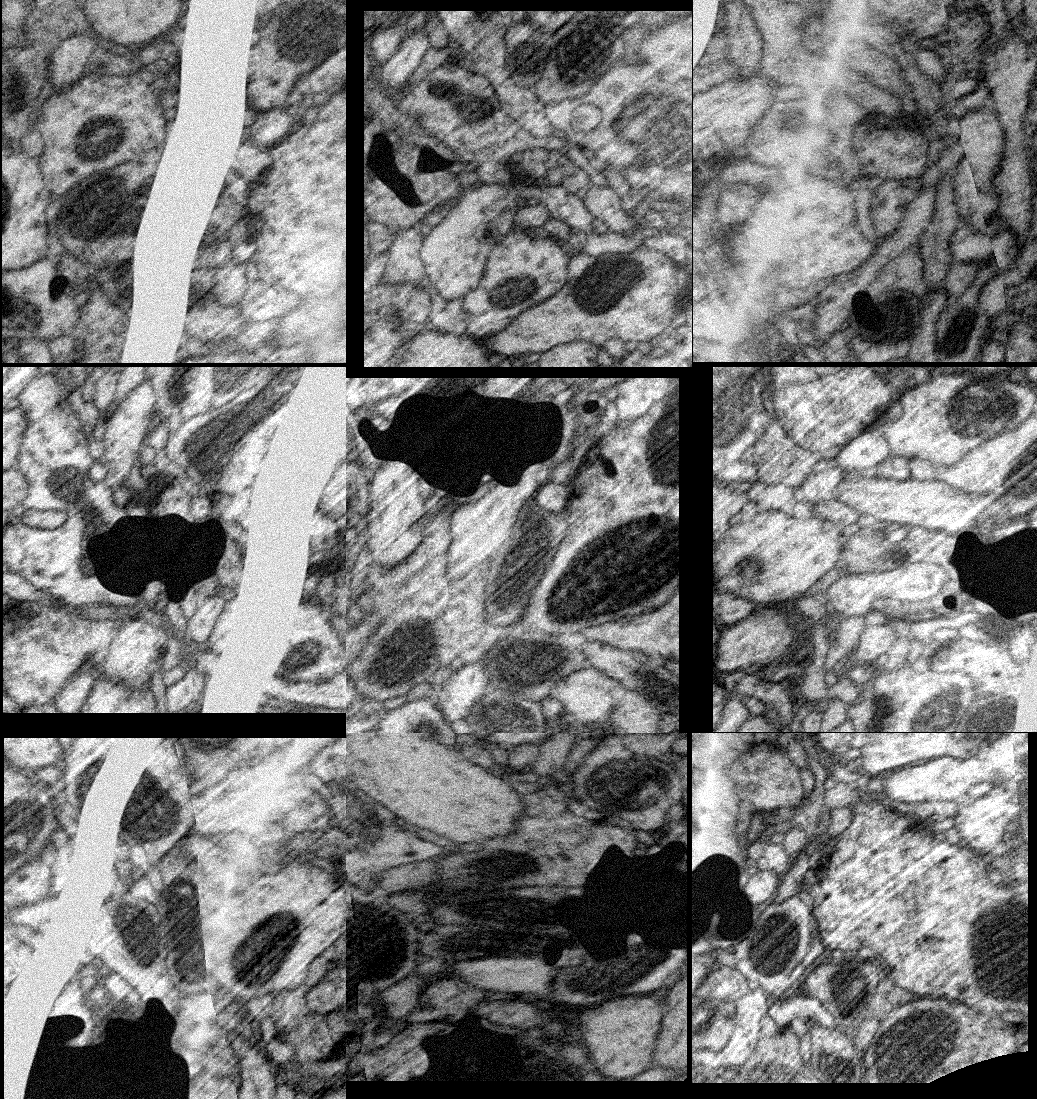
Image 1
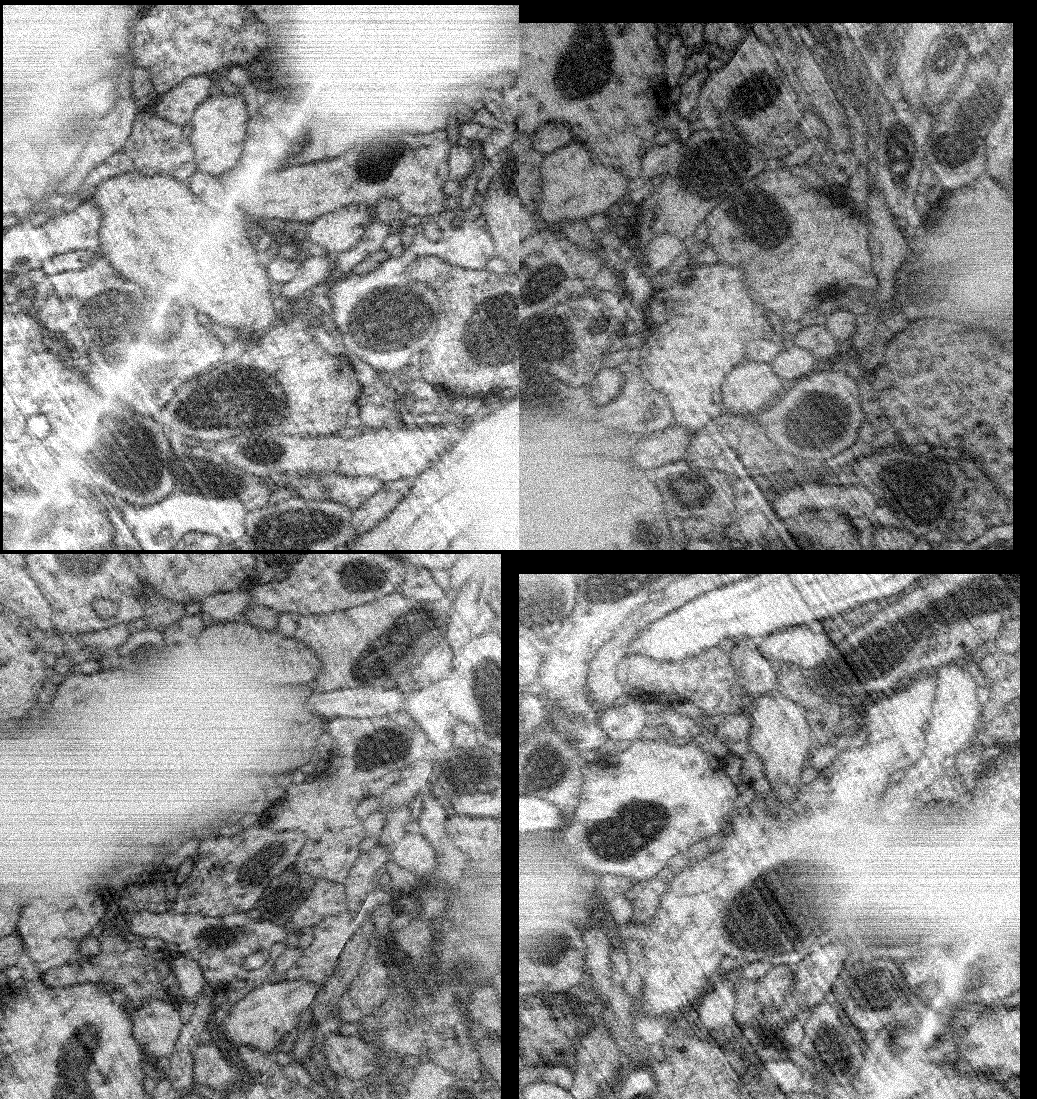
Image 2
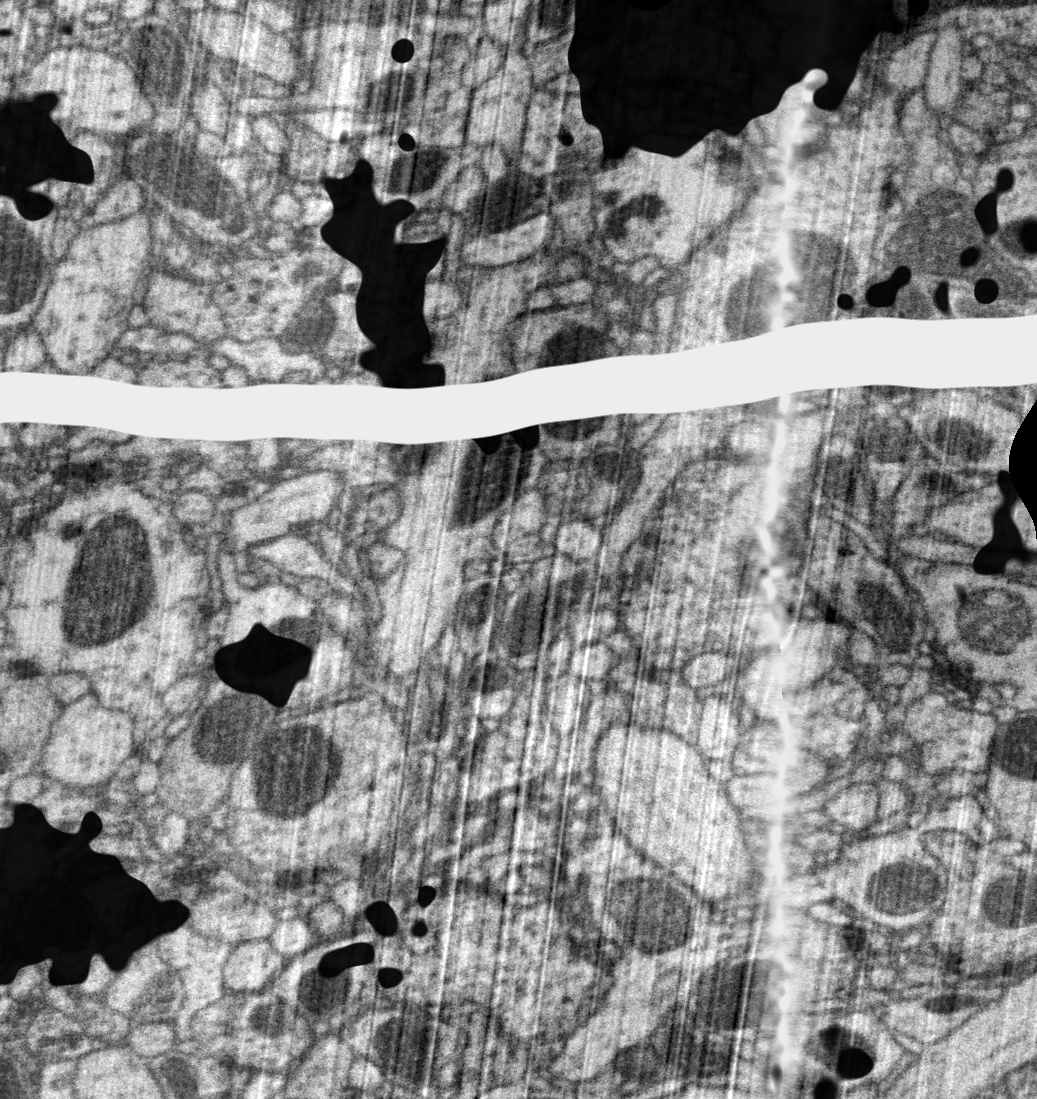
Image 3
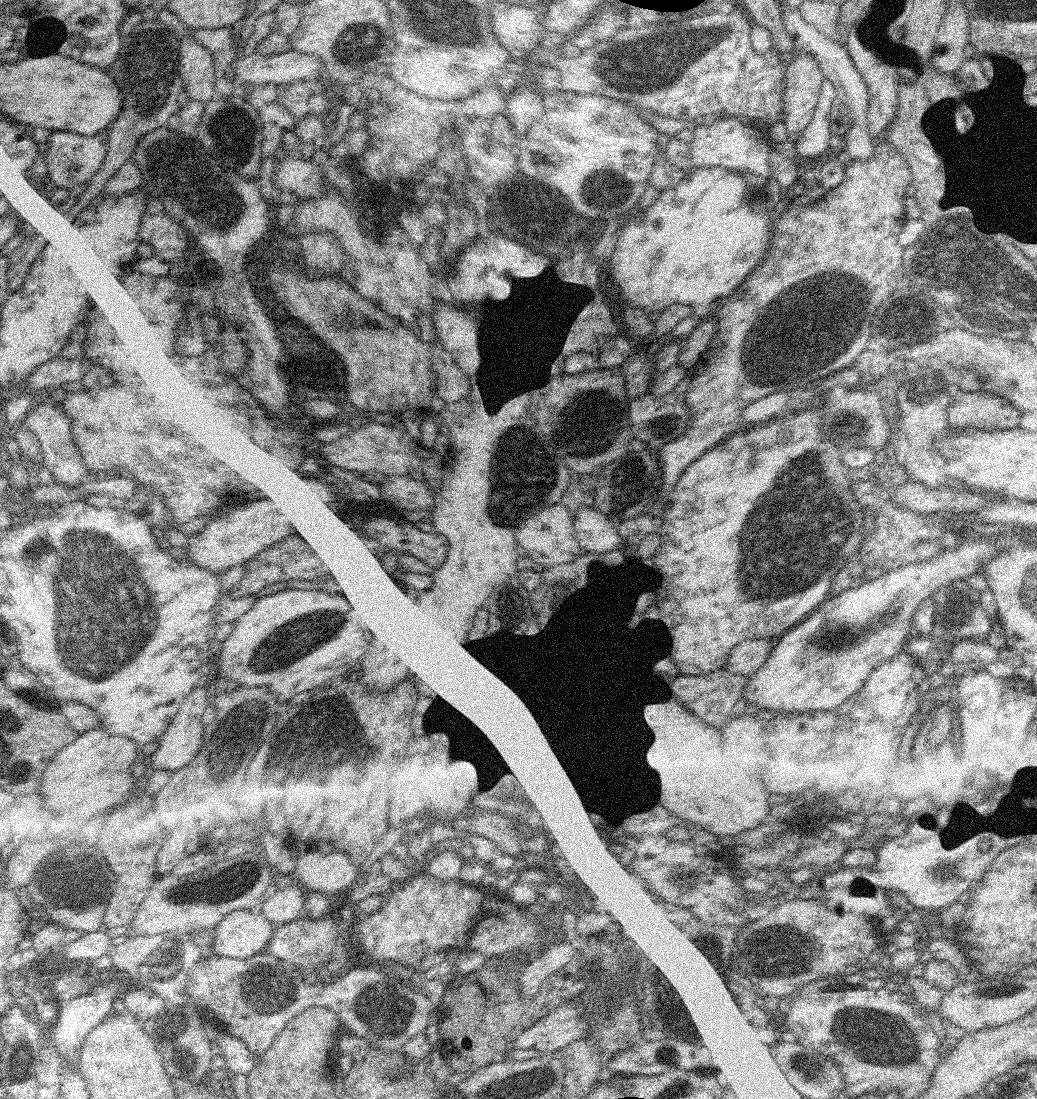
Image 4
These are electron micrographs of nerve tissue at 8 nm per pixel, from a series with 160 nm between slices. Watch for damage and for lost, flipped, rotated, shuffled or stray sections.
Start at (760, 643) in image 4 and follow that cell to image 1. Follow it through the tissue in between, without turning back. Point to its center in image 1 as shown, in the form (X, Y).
(405, 265)

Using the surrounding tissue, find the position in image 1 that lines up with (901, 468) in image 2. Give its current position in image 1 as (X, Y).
(832, 969)

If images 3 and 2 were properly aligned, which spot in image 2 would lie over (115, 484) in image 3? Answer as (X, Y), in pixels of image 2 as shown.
(71, 1011)

